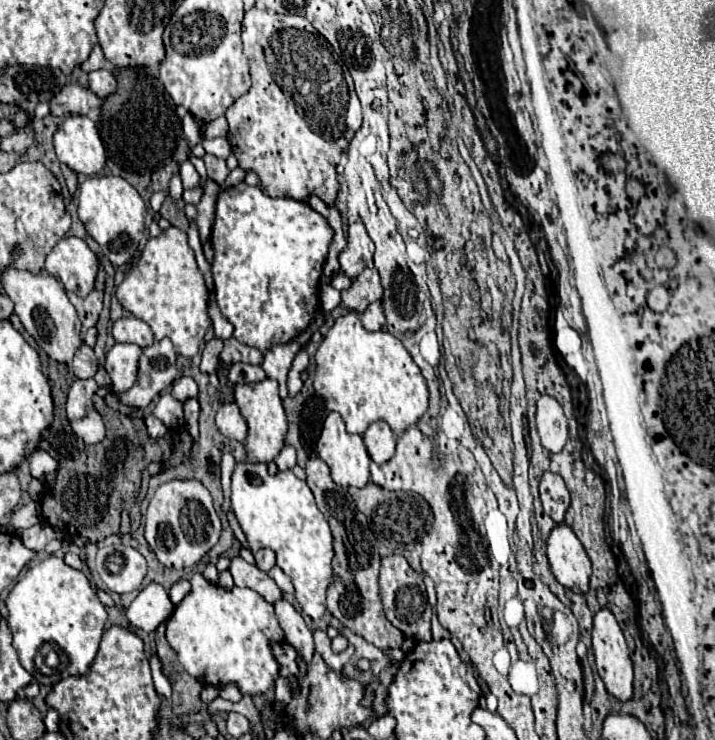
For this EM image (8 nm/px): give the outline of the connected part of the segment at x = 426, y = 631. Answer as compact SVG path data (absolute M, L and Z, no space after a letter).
M388 555L382 559L378 583L380 583L380 597L384 601L386 619L404 635L412 635L416 641L430 641L432 639L432 633L430 633L432 605L428 603L422 575L416 575L416 571L408 565L408 561L402 555Z

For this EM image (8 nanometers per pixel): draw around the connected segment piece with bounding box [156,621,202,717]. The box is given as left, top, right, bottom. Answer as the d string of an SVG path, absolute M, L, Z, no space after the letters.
M166 621L156 629L156 649L158 655L162 657L162 665L164 665L164 673L168 675L170 683L172 683L172 711L174 715L182 715L188 711L198 711L202 707L200 701L200 691L202 685L198 685L198 681L194 681L194 677L190 677L190 673L186 673L186 669L182 669L178 655L170 649L170 645L166 645Z

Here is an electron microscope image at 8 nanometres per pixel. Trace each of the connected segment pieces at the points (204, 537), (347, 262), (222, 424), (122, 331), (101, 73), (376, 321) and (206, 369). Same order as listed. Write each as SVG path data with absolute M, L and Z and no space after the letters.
M172 479L162 483L146 511L144 537L160 563L168 569L194 567L204 557L204 553L208 553L218 543L220 531L222 525L218 513L214 511L212 497L208 489L196 479Z
M360 221L352 223L348 227L348 245L338 255L342 271L350 279L354 279L356 275L362 273L364 267L370 267L372 255L374 255L374 243L372 243L370 235L366 233L366 227Z
M228 403L218 409L216 425L218 425L220 433L226 435L228 439L234 439L238 443L246 443L248 425L246 425L246 419L242 417L242 413L238 411L236 403Z
M122 317L114 321L112 335L120 343L136 343L140 347L148 347L154 343L152 329L138 317Z
M98 69L98 71L88 73L88 81L90 81L90 89L102 99L106 99L108 95L112 95L118 89L118 81L116 81L114 73L106 71L106 69Z
M376 301L376 303L370 303L368 309L362 313L362 325L368 329L368 331L380 331L384 327L386 319L384 319L384 311L382 311L382 303Z
M212 339L206 343L204 351L202 351L202 363L200 363L200 371L204 375L212 375L218 367L218 357L222 351L222 341L220 339Z

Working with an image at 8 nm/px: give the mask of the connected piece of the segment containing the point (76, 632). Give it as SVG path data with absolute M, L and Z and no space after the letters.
M48 555L32 565L14 585L6 607L8 625L14 635L12 647L36 683L56 685L66 677L88 671L104 633L106 609L82 571L68 567L58 555Z

